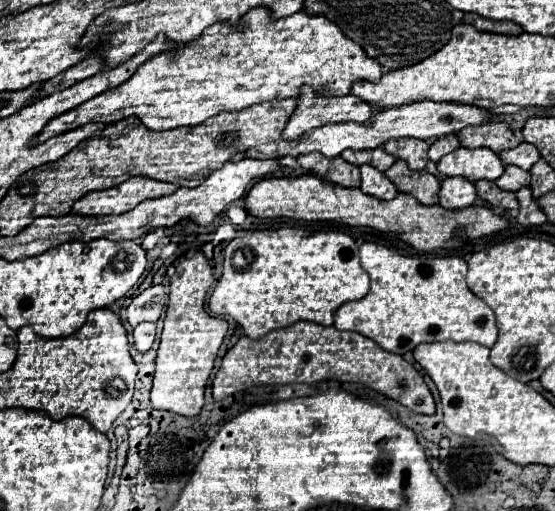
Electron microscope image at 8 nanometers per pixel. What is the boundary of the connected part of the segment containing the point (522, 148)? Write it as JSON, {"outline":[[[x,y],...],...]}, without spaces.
{"outline":[[[521,142],[519,146],[511,148],[511,150],[503,150],[499,154],[501,162],[507,166],[507,164],[515,164],[523,170],[529,170],[537,160],[539,160],[539,152],[533,144],[527,144],[527,142]]]}

